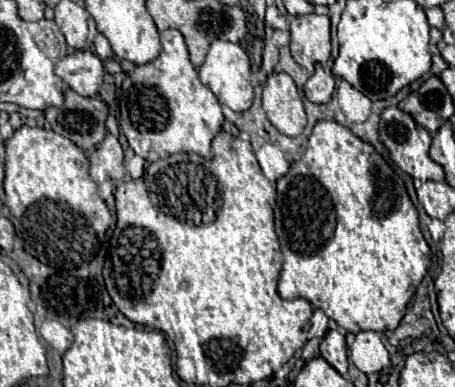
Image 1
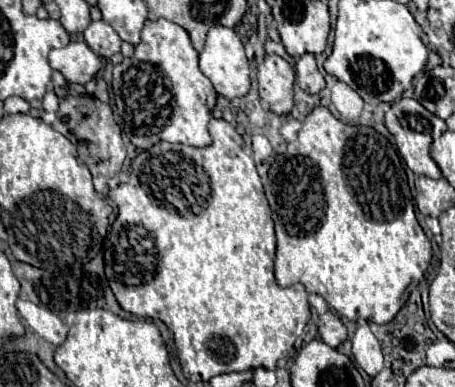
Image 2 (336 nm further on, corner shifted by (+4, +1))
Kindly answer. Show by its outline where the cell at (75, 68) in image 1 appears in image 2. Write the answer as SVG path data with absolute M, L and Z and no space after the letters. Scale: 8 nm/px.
M72 40L68 46L52 50L48 60L54 70L62 72L62 76L74 84L86 84L102 66L100 56L92 52L84 40Z

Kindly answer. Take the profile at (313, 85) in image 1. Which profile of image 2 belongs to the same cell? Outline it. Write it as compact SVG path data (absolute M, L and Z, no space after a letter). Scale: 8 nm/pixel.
M304 54L296 62L296 82L304 92L316 94L324 88L324 76L318 72L316 60L312 54Z

